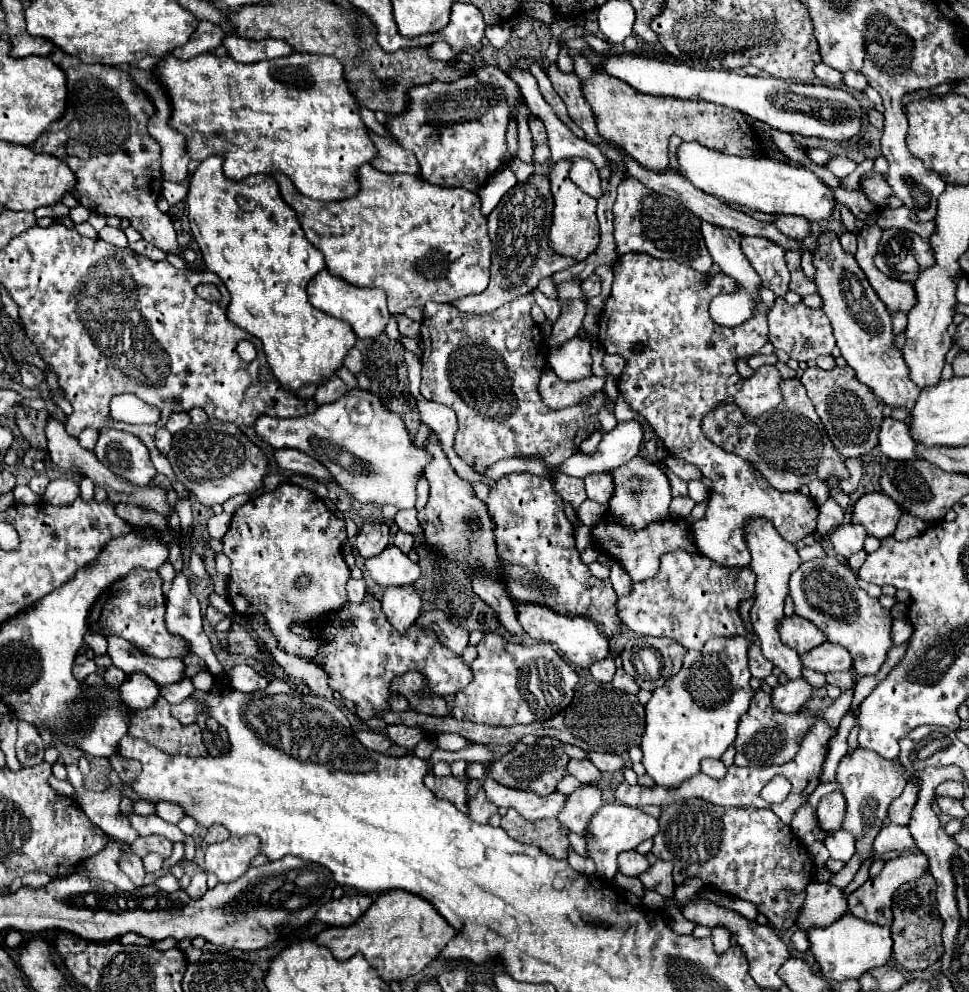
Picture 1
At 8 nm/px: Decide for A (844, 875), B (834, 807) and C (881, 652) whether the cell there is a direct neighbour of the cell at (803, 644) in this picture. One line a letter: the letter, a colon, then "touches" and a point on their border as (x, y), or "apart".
A: apart
B: apart
C: touches (813, 623)

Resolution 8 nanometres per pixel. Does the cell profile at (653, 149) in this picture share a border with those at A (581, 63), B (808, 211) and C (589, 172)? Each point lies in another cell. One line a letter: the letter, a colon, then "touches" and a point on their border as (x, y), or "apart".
A: touches (589, 76)
B: touches (720, 149)
C: apart

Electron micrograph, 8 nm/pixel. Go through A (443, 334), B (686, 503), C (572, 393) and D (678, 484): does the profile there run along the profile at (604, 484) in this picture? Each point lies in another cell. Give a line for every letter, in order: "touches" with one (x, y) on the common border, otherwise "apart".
A: touches (584, 488)
B: apart
C: apart
D: apart

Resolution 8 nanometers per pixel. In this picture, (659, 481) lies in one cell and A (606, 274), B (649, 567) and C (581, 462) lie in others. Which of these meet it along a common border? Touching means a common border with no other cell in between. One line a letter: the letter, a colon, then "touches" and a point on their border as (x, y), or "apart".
A: apart
B: touches (634, 528)
C: touches (623, 464)

